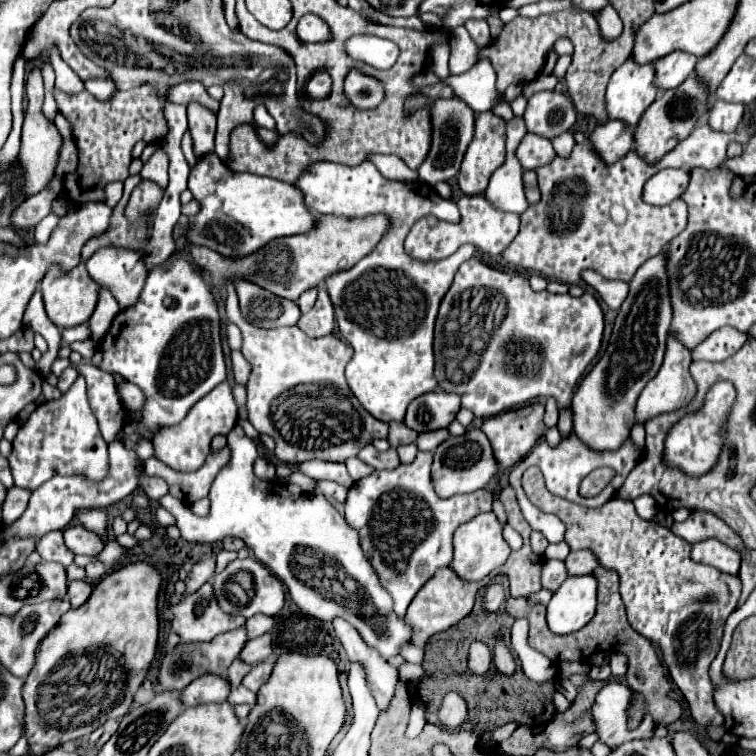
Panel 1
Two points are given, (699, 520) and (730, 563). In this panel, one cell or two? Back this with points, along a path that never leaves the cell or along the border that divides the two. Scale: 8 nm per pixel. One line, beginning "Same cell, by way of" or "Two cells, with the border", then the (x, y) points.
Two cells, with the border (692, 544), (700, 542), (701, 540), (716, 538), (719, 539), (722, 543), (725, 543), (728, 547), (732, 547), (732, 549), (740, 551)

